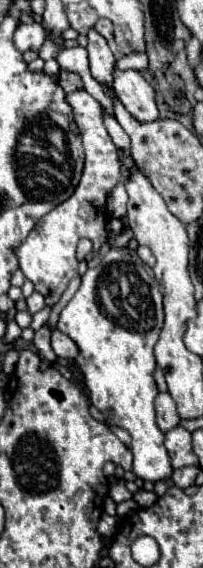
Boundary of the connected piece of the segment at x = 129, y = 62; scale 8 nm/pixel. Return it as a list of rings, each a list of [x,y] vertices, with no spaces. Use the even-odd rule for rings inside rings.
[[[133,53],[133,55],[127,55],[127,57],[121,57],[121,59],[117,59],[117,67],[119,69],[139,69],[139,71],[143,71],[143,69],[147,69],[147,65],[143,63],[143,59],[145,59],[145,55],[143,53]]]

